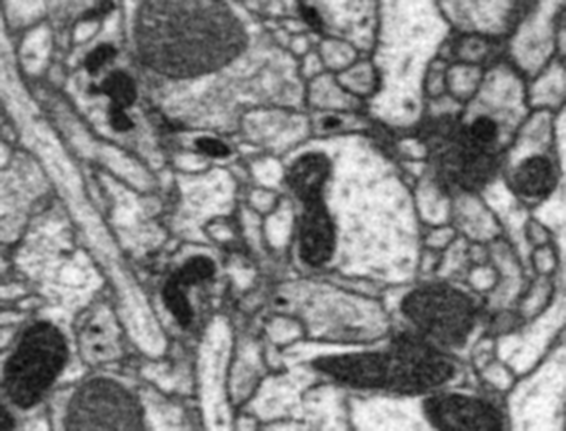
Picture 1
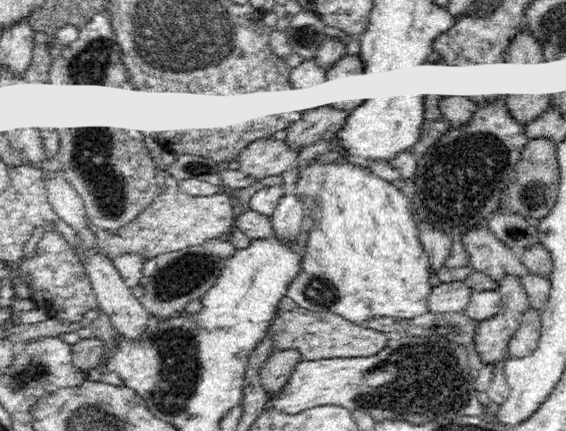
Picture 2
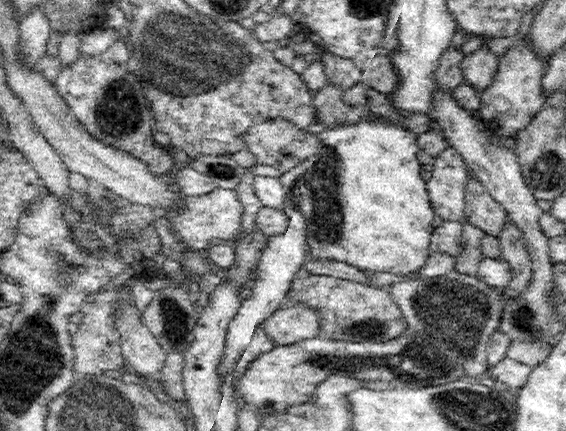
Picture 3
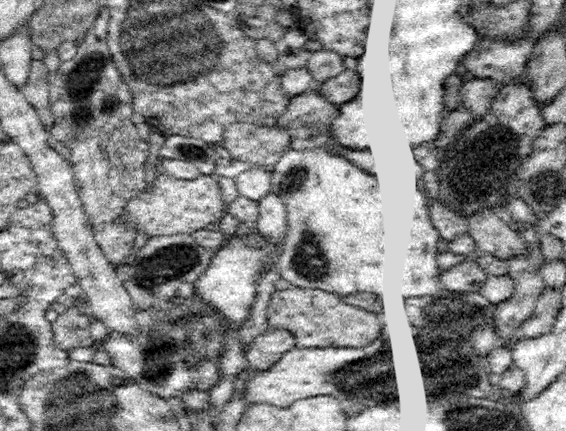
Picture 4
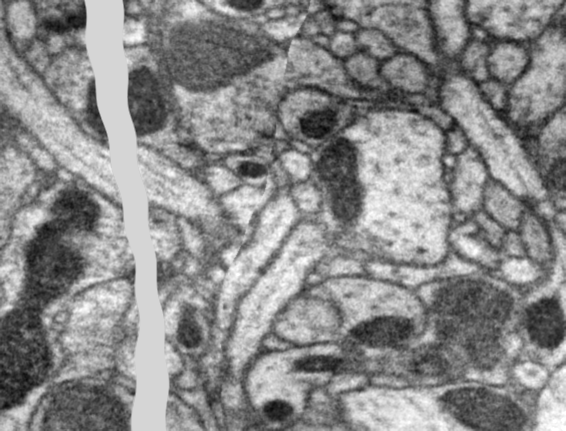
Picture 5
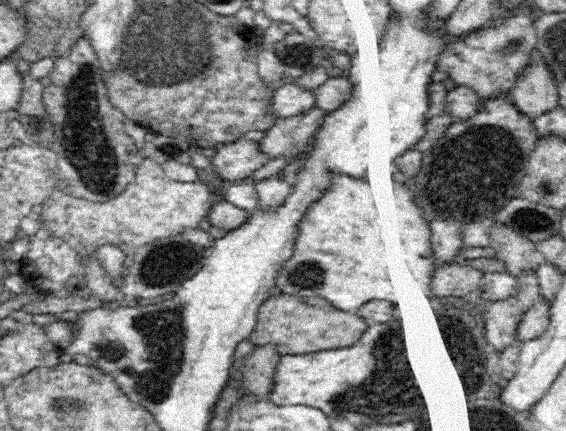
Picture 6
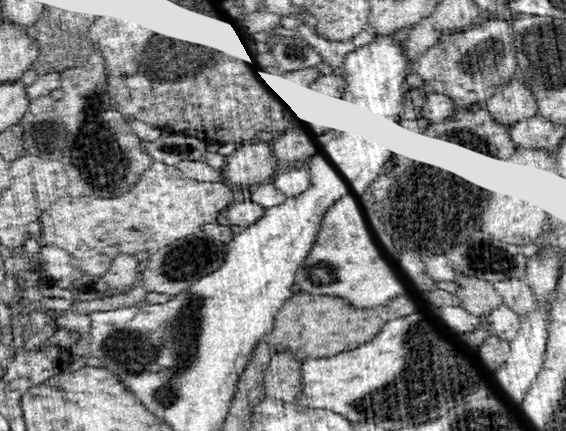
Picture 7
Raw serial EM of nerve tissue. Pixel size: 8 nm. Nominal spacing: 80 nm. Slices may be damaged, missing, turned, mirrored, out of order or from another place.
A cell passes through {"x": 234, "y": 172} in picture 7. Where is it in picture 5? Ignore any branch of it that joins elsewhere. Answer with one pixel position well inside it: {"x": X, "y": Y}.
{"x": 309, "y": 115}

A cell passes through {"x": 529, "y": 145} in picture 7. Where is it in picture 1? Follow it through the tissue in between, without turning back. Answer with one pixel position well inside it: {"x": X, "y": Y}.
{"x": 551, "y": 88}

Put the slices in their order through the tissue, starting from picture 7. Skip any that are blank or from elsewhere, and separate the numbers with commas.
7, 6, 2, 4, 1, 3, 5

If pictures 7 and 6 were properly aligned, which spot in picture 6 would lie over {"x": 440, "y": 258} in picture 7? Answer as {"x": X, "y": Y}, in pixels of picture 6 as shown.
{"x": 478, "y": 227}

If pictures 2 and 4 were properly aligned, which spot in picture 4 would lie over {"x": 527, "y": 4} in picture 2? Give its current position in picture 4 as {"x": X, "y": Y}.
{"x": 550, "y": 22}

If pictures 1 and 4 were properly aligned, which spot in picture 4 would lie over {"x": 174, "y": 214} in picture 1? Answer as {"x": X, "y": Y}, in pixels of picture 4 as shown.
{"x": 156, "y": 205}

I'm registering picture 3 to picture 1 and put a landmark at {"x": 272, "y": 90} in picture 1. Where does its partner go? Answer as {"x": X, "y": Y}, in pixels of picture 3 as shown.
{"x": 272, "y": 111}

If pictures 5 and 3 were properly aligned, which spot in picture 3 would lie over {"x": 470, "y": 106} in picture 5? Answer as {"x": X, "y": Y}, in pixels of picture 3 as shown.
{"x": 451, "y": 106}

